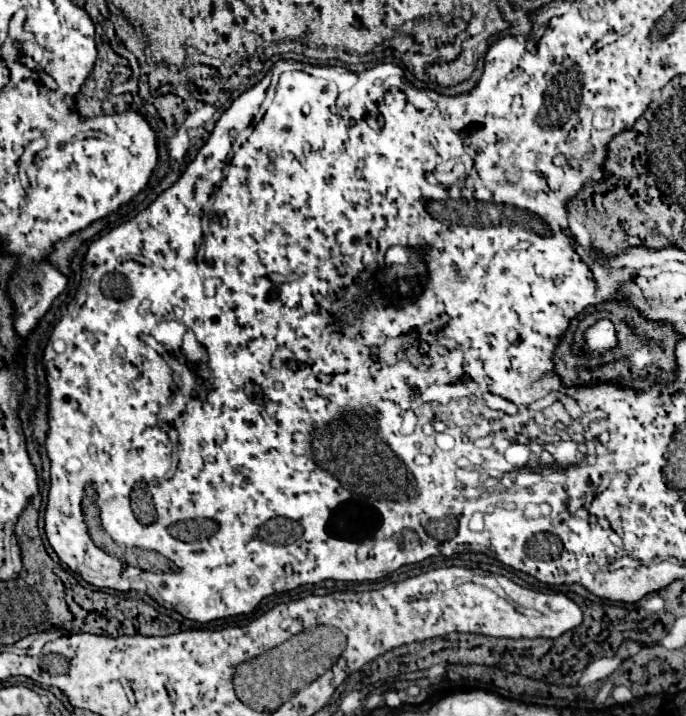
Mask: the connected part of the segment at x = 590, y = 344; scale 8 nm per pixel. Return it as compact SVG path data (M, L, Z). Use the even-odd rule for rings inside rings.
M600 319L592 327L584 331L584 345L582 351L586 355L602 355L618 345L616 339L616 327L610 319Z

